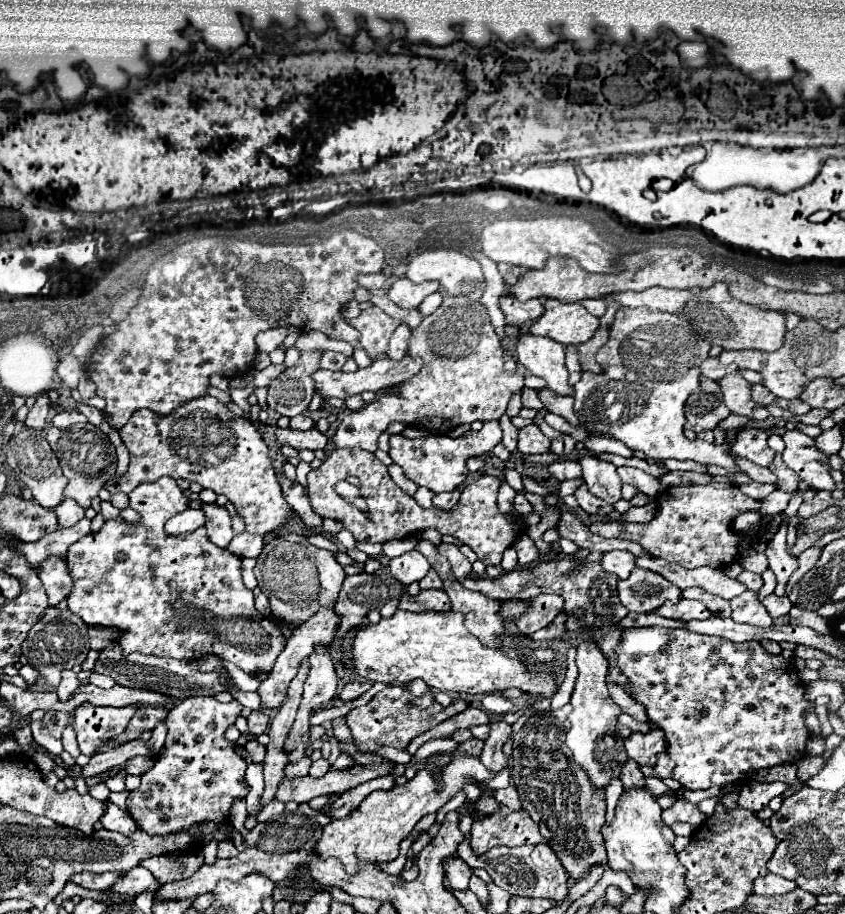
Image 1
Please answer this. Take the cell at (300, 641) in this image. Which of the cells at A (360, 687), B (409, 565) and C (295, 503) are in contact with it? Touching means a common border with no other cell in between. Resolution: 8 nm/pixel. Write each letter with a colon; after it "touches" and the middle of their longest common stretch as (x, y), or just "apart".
A: apart
B: apart
C: apart

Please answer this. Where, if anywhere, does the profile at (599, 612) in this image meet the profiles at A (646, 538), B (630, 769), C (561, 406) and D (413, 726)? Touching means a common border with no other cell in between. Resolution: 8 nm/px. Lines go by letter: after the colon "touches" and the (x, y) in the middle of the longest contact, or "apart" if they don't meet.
A: apart
B: apart
C: apart
D: apart

